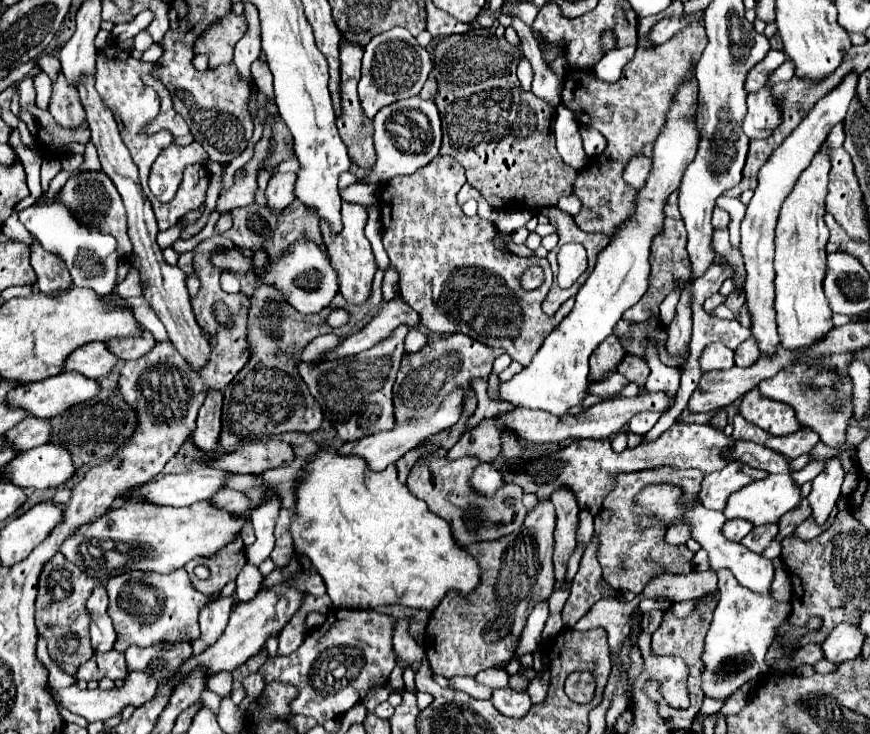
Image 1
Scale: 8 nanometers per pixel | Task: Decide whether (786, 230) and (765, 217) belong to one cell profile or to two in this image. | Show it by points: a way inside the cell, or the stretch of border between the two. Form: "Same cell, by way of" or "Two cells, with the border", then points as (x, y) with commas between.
Two cells, with the border (775, 284), (773, 261), (775, 256), (777, 219), (782, 202), (790, 194), (791, 189), (795, 186), (795, 181), (798, 181), (800, 175)

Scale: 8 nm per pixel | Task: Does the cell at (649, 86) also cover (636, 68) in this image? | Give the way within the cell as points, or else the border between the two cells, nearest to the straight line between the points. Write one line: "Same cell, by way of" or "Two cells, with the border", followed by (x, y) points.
Same cell, by way of (650, 73)

